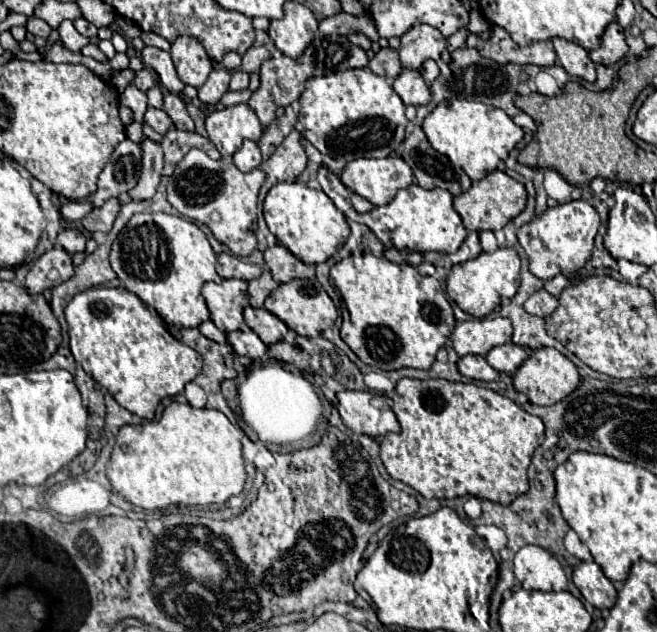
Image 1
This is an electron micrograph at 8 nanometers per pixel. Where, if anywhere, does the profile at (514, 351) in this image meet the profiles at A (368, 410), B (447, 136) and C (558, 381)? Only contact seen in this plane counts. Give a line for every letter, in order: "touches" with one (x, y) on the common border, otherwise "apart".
A: apart
B: apart
C: touches (522, 363)

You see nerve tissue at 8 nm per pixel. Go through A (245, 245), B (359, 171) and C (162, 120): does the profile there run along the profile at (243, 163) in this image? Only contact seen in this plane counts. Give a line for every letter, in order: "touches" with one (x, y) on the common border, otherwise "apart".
A: touches (240, 169)
B: apart
C: apart

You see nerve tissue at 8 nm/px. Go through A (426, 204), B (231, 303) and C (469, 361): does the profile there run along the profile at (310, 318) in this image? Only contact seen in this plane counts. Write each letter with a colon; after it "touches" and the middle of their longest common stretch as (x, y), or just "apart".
A: apart
B: apart
C: apart

